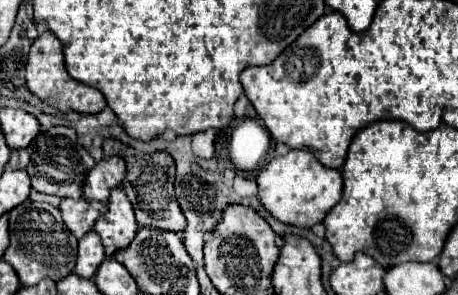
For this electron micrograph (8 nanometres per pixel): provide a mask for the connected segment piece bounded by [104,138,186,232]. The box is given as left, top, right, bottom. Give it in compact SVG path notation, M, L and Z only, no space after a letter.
M108 138L104 140L104 156L120 156L126 162L126 180L122 184L134 212L136 212L136 222L140 228L148 226L148 228L160 228L160 230L168 230L168 232L180 232L186 230L186 218L180 210L180 204L176 200L174 194L174 160L170 154L166 152L154 152L154 164L152 164L152 156L142 154L126 144L122 144L120 140Z

